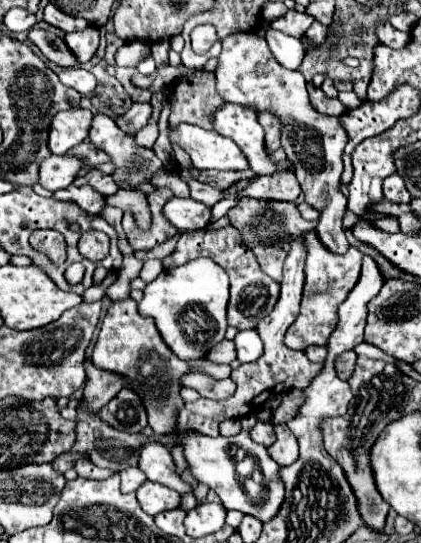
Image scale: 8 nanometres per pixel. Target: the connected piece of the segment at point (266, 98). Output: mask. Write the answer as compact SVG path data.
M231 34L221 40L223 50L217 60L215 76L217 90L223 100L233 104L255 106L259 112L271 110L283 122L283 150L287 158L295 162L295 176L305 194L305 202L321 212L319 226L315 228L323 246L335 254L345 254L349 242L343 230L343 214L347 210L347 198L341 194L339 174L343 172L343 148L347 144L347 132L339 126L339 118L315 112L309 106L305 78L301 72L283 68L271 54L267 40L257 34Z

